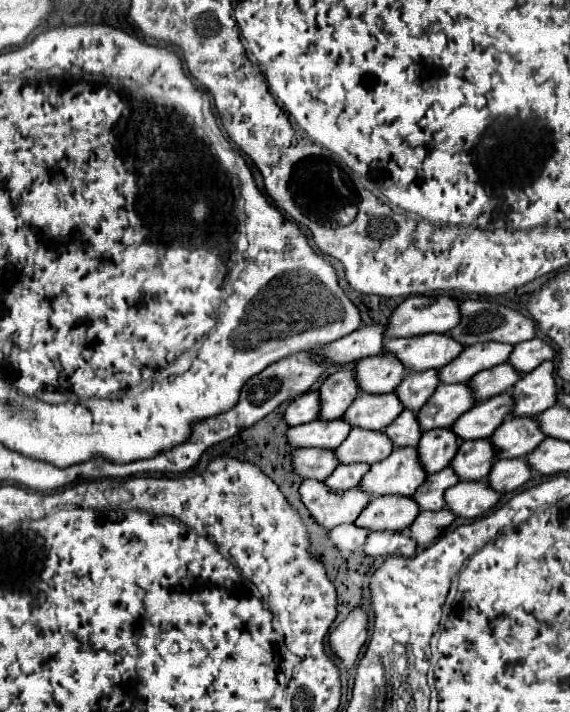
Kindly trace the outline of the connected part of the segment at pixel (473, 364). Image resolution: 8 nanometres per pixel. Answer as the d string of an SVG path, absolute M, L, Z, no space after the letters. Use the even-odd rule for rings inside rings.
M499 342L473 344L471 348L465 348L461 356L455 358L451 364L443 366L439 370L439 378L445 384L467 382L477 372L507 362L507 356L511 356L511 348L513 348L511 344L499 344Z

